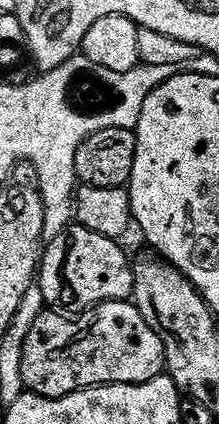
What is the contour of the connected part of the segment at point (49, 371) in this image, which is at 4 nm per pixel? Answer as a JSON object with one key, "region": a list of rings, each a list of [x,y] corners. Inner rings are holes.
{"region":[[[129,300],[107,301],[105,304],[95,305],[93,308],[86,309],[80,315],[74,316],[46,310],[41,313],[39,318],[35,318],[35,326],[31,326],[23,346],[23,382],[26,389],[35,393],[36,396],[46,396],[52,400],[63,398],[67,394],[81,392],[84,388],[97,388],[101,384],[142,384],[143,382],[151,382],[165,371],[165,347],[159,338],[159,334],[155,334],[155,330],[151,330],[151,326],[147,326],[143,314],[139,314],[136,304]]]}

